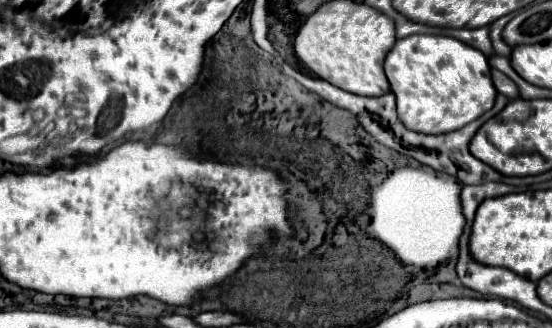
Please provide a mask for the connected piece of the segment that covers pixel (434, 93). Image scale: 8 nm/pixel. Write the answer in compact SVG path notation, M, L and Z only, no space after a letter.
M409 35L397 39L385 57L385 75L397 97L399 119L411 131L451 133L481 117L495 103L487 57L467 43L443 35Z

